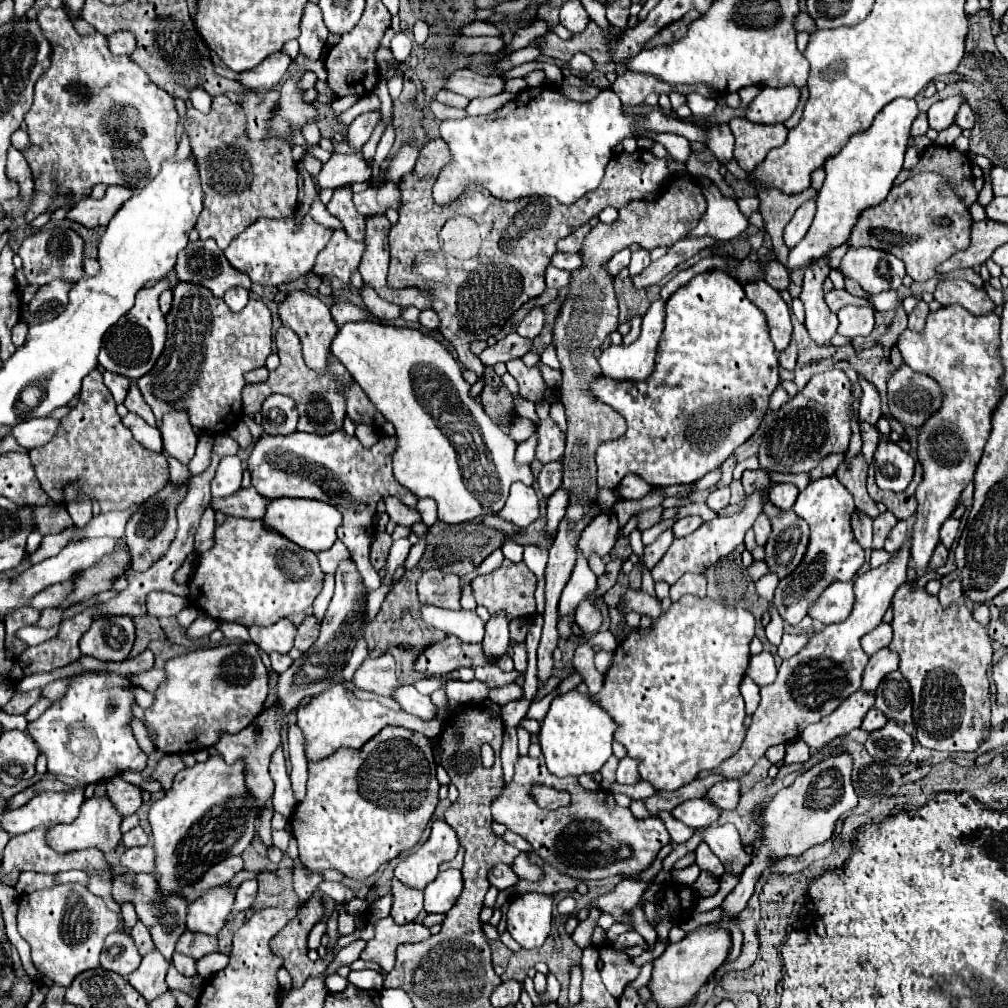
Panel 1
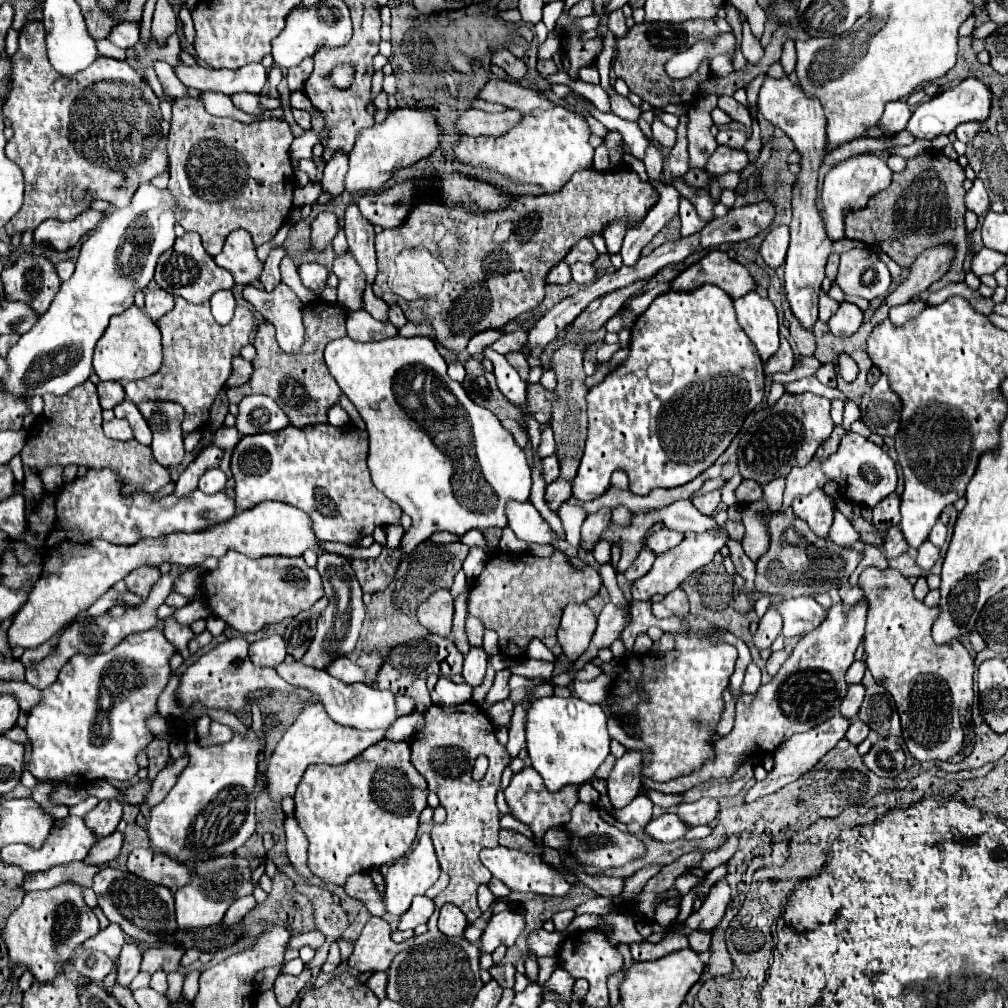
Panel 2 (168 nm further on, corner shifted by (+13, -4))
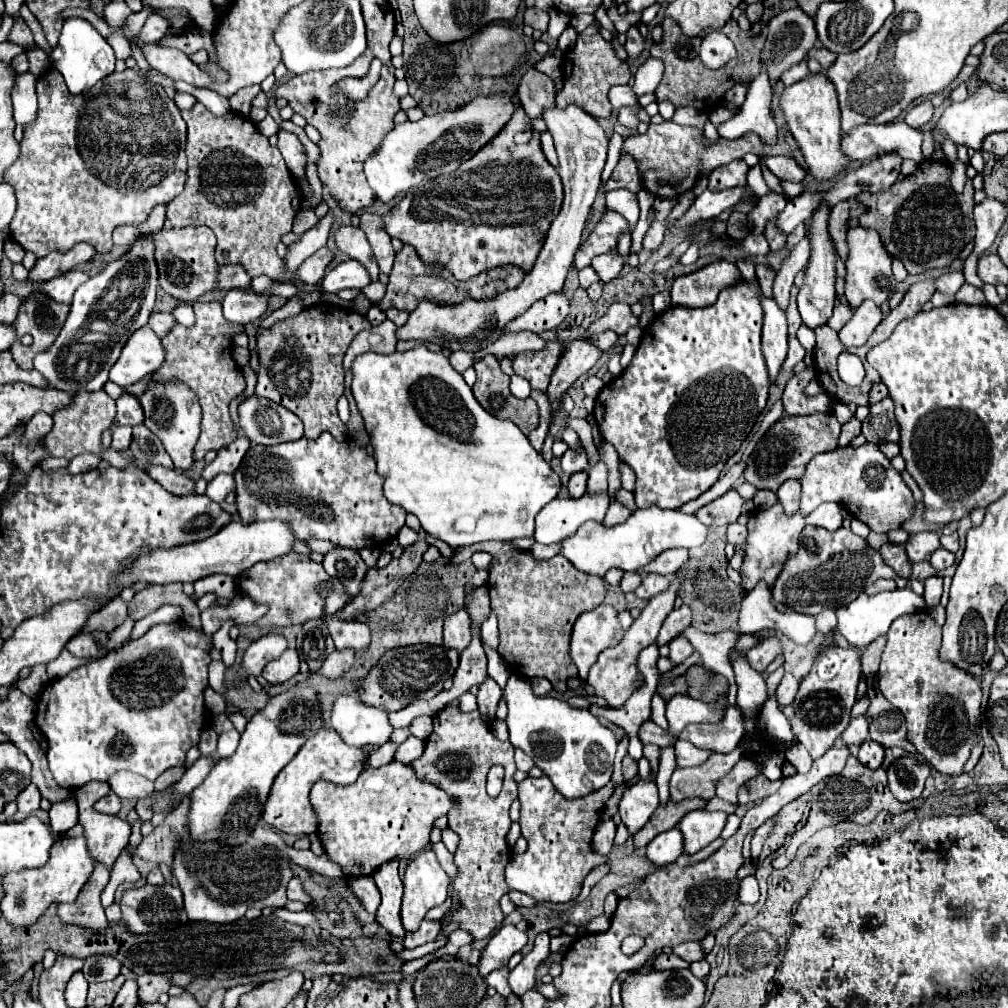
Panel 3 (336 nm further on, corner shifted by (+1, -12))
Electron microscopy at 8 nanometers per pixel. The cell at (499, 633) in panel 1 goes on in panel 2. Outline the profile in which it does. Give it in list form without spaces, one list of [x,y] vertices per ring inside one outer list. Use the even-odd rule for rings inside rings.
[[[471,648],[463,662],[461,676],[469,686],[479,686],[485,678],[485,666],[487,666],[487,654],[481,648]]]

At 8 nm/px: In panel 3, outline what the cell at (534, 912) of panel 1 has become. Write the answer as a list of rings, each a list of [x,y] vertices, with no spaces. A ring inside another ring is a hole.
[[[503,926],[497,934],[491,936],[489,944],[485,946],[479,962],[479,972],[487,976],[491,970],[507,966],[509,958],[519,952],[527,944],[527,934],[517,926]]]

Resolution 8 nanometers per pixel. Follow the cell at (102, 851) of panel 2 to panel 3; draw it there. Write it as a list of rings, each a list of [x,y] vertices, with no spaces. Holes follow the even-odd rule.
[[[97,862],[95,870],[91,874],[91,878],[87,880],[85,888],[81,888],[79,896],[75,902],[71,904],[59,904],[57,906],[57,916],[61,918],[61,922],[65,924],[73,924],[73,926],[83,926],[95,932],[101,932],[109,926],[103,906],[101,906],[101,892],[107,886],[111,876],[111,868]]]

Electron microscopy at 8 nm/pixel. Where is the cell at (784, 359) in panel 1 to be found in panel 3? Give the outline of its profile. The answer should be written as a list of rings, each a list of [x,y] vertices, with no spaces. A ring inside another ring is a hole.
[[[791,336],[789,338],[789,354],[787,354],[787,358],[785,358],[785,362],[783,362],[783,370],[785,372],[791,372],[793,368],[795,368],[795,364],[799,364],[801,360],[803,360],[803,356],[805,356],[805,350],[803,350],[803,346],[799,344],[799,340],[795,338],[795,336]]]

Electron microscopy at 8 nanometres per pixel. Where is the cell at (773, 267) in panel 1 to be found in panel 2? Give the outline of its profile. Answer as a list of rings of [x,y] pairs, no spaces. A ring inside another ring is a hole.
[[[713,250],[699,262],[691,264],[687,270],[683,270],[673,282],[673,290],[695,290],[705,284],[715,284],[723,288],[731,298],[745,296],[755,288],[755,280],[747,272],[745,266],[731,260],[725,252]]]

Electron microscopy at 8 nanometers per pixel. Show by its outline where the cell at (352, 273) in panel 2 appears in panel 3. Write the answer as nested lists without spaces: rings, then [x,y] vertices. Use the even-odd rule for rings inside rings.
[[[341,226],[335,234],[335,242],[341,252],[349,256],[351,260],[357,260],[369,272],[371,282],[377,282],[379,268],[377,268],[377,262],[373,260],[373,252],[371,252],[369,242],[367,242],[365,234],[361,232],[361,228]]]

